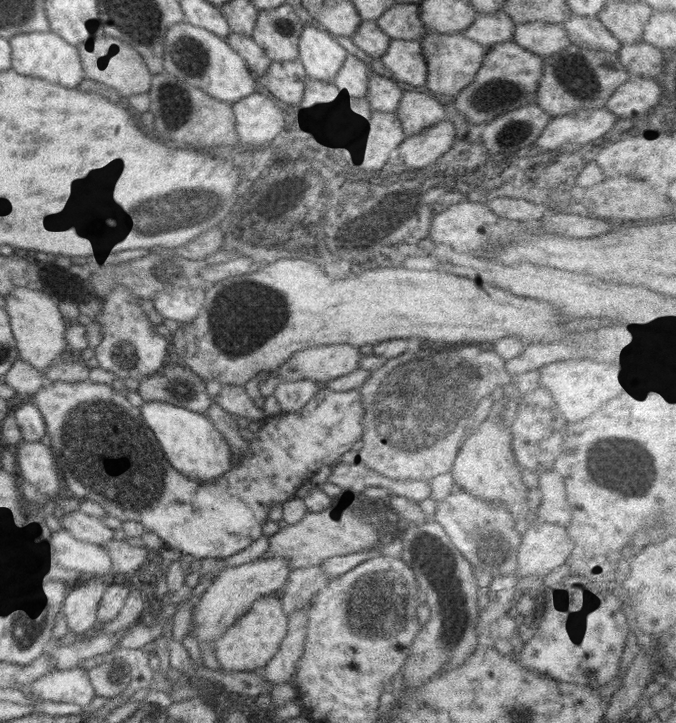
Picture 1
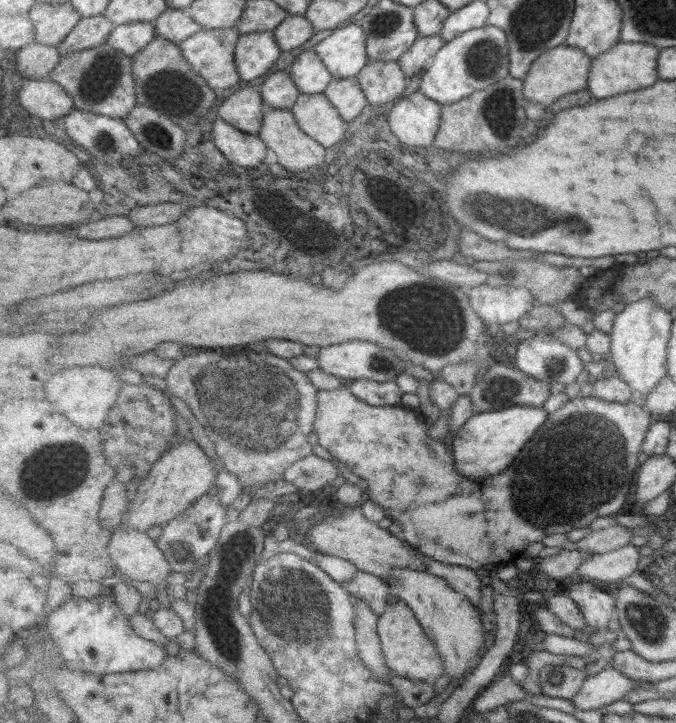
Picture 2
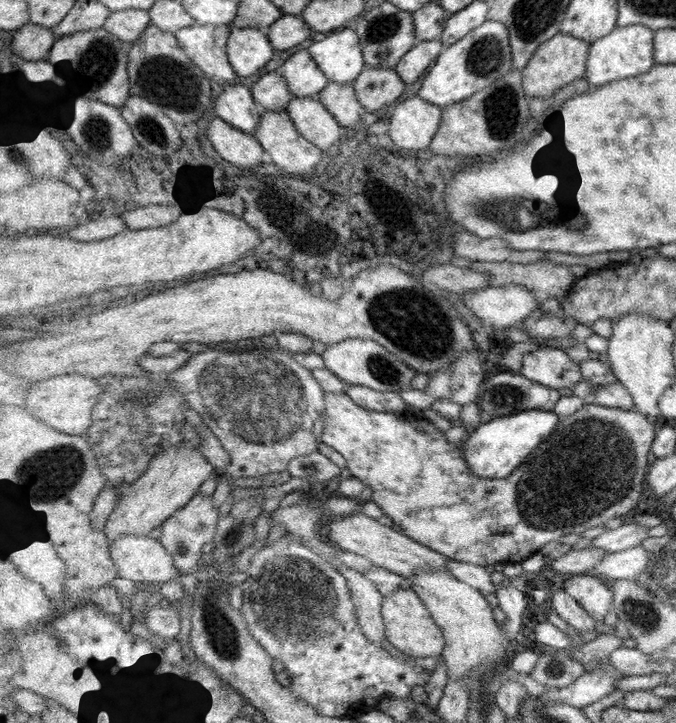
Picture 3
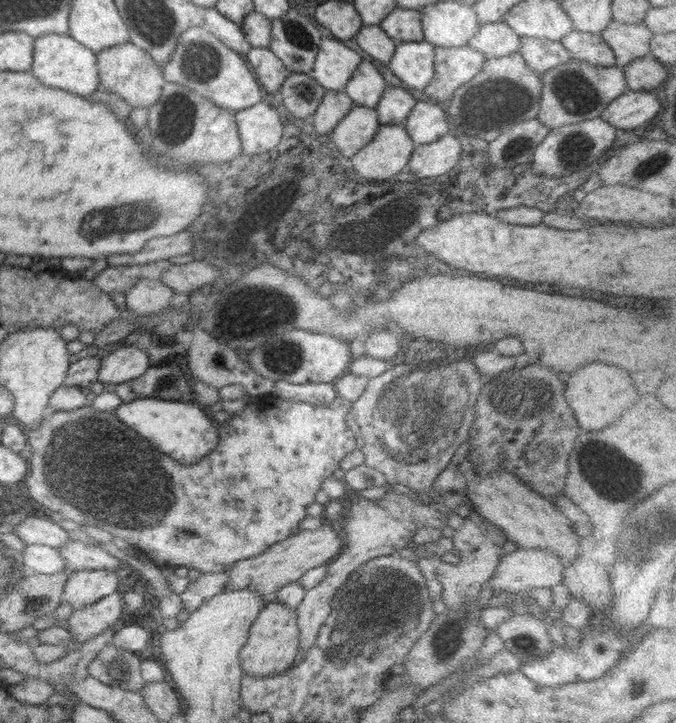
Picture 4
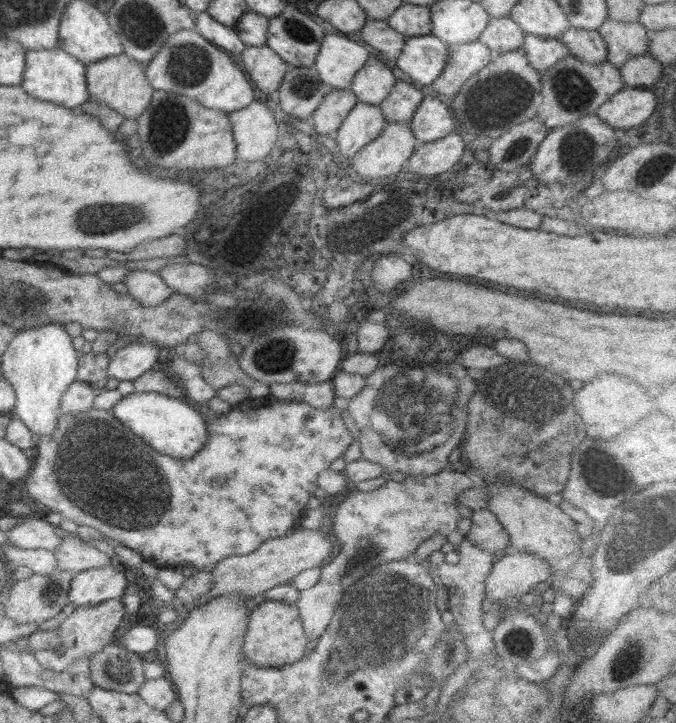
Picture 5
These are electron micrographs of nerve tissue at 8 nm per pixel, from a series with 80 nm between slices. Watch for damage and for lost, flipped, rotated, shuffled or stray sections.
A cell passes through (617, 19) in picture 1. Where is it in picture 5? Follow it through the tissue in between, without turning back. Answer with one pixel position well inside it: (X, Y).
(624, 40)

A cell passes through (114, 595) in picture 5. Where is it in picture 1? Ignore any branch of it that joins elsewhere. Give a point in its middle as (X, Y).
(80, 605)

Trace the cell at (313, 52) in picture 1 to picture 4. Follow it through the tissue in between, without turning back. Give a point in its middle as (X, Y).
(335, 64)

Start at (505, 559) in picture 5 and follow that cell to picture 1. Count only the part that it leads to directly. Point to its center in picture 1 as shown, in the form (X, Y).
(543, 546)

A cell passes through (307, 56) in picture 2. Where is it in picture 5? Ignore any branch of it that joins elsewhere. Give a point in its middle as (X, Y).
(372, 85)

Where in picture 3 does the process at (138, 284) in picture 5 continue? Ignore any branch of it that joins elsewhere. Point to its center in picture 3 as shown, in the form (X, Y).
(499, 308)

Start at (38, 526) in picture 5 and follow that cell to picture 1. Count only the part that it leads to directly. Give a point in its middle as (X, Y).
(88, 530)

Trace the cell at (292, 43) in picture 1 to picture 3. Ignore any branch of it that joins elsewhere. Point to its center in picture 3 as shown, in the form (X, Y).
(386, 34)

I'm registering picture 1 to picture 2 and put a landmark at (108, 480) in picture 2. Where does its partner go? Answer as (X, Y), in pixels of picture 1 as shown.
(561, 478)

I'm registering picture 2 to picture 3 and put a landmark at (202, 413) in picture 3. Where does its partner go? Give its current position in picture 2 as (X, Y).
(204, 422)

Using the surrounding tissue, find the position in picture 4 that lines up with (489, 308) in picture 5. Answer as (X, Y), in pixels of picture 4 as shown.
(493, 306)

